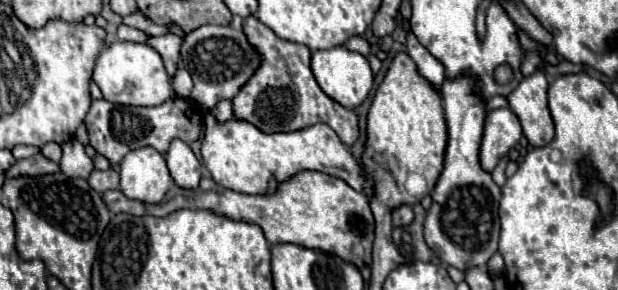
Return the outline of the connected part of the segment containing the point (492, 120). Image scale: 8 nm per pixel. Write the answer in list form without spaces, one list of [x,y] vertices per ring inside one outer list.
[[[499,108],[487,114],[483,140],[479,146],[479,162],[485,172],[493,172],[497,162],[519,142],[521,128],[517,116],[509,108]]]

